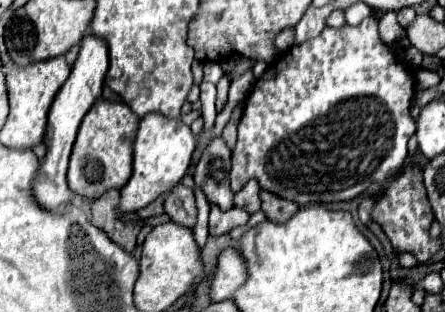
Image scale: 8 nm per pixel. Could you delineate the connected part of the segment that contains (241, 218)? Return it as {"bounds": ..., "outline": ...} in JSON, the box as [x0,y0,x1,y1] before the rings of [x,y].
{"bounds":[210,206,250,236],"outline":[[[212,206],[210,210],[210,234],[222,236],[228,234],[236,226],[244,226],[248,222],[250,214],[240,208],[230,208],[228,212],[222,212],[218,206]]]}

